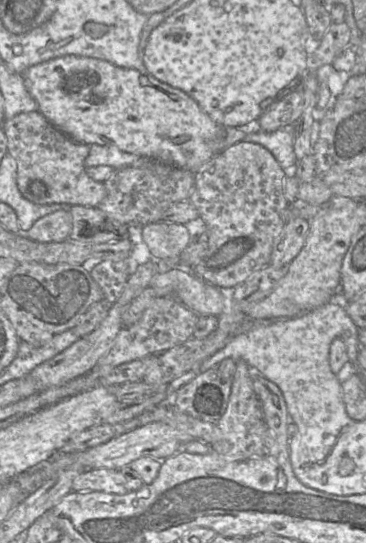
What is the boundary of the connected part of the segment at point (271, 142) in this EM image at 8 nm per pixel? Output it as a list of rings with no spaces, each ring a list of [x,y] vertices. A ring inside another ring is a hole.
[[[292,125],[273,132],[259,131],[246,133],[243,141],[253,142],[267,148],[283,168],[286,176],[295,175],[296,155],[294,153],[294,133]]]

